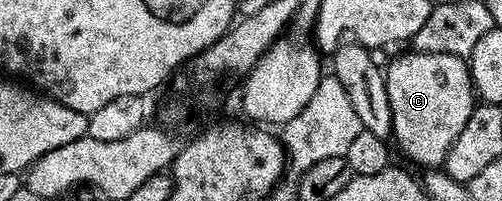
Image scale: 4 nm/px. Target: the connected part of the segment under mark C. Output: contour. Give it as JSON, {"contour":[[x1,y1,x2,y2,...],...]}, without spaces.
{"contour":[[408,51,384,69,388,103,392,107,392,141,410,161,426,167,442,167,460,131,472,115,476,90,470,79,470,66,452,54]]}

